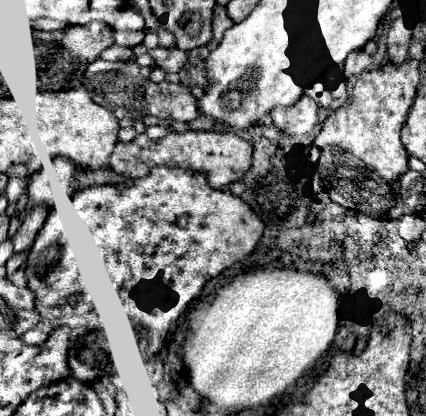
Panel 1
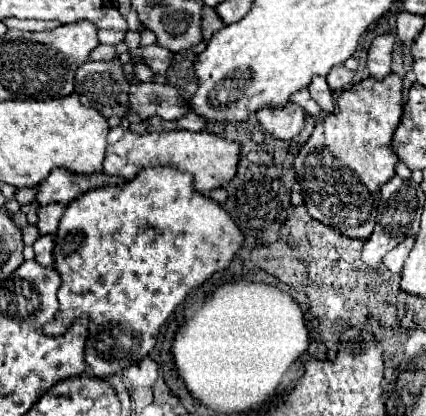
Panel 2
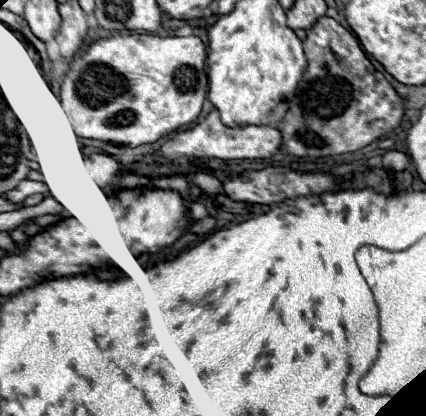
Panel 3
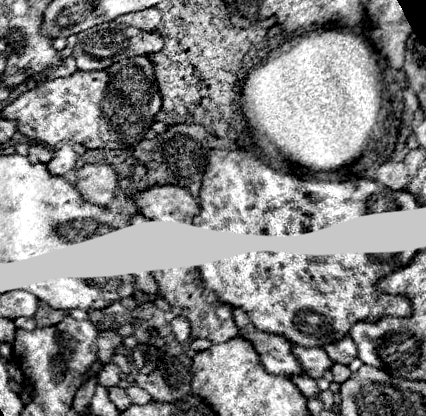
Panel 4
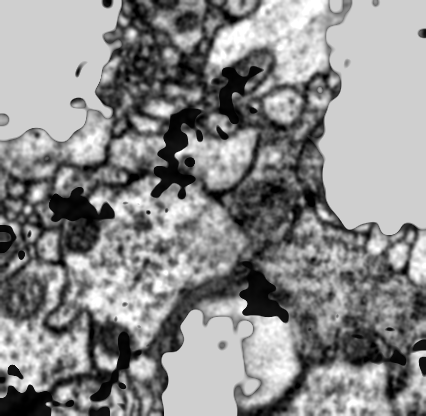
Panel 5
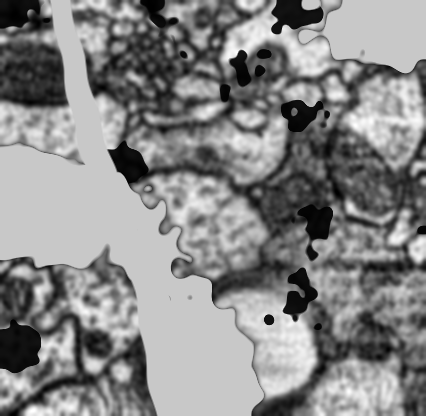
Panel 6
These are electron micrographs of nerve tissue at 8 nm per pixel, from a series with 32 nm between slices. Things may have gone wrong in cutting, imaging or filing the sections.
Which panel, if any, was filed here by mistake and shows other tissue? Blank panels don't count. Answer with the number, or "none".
3

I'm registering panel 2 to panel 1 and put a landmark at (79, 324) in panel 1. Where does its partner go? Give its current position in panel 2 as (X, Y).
(96, 316)

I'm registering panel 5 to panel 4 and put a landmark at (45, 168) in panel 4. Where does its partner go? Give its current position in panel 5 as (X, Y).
(322, 74)

